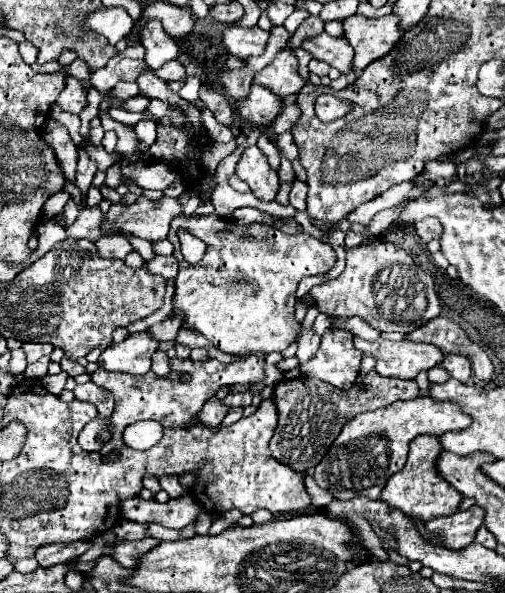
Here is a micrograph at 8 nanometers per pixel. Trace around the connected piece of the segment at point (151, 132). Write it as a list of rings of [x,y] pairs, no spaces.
[[[145,119],[145,121],[137,123],[137,125],[135,125],[135,131],[137,131],[139,141],[141,141],[141,143],[145,143],[147,147],[157,139],[157,127],[155,127],[155,123],[151,123],[149,119]]]

